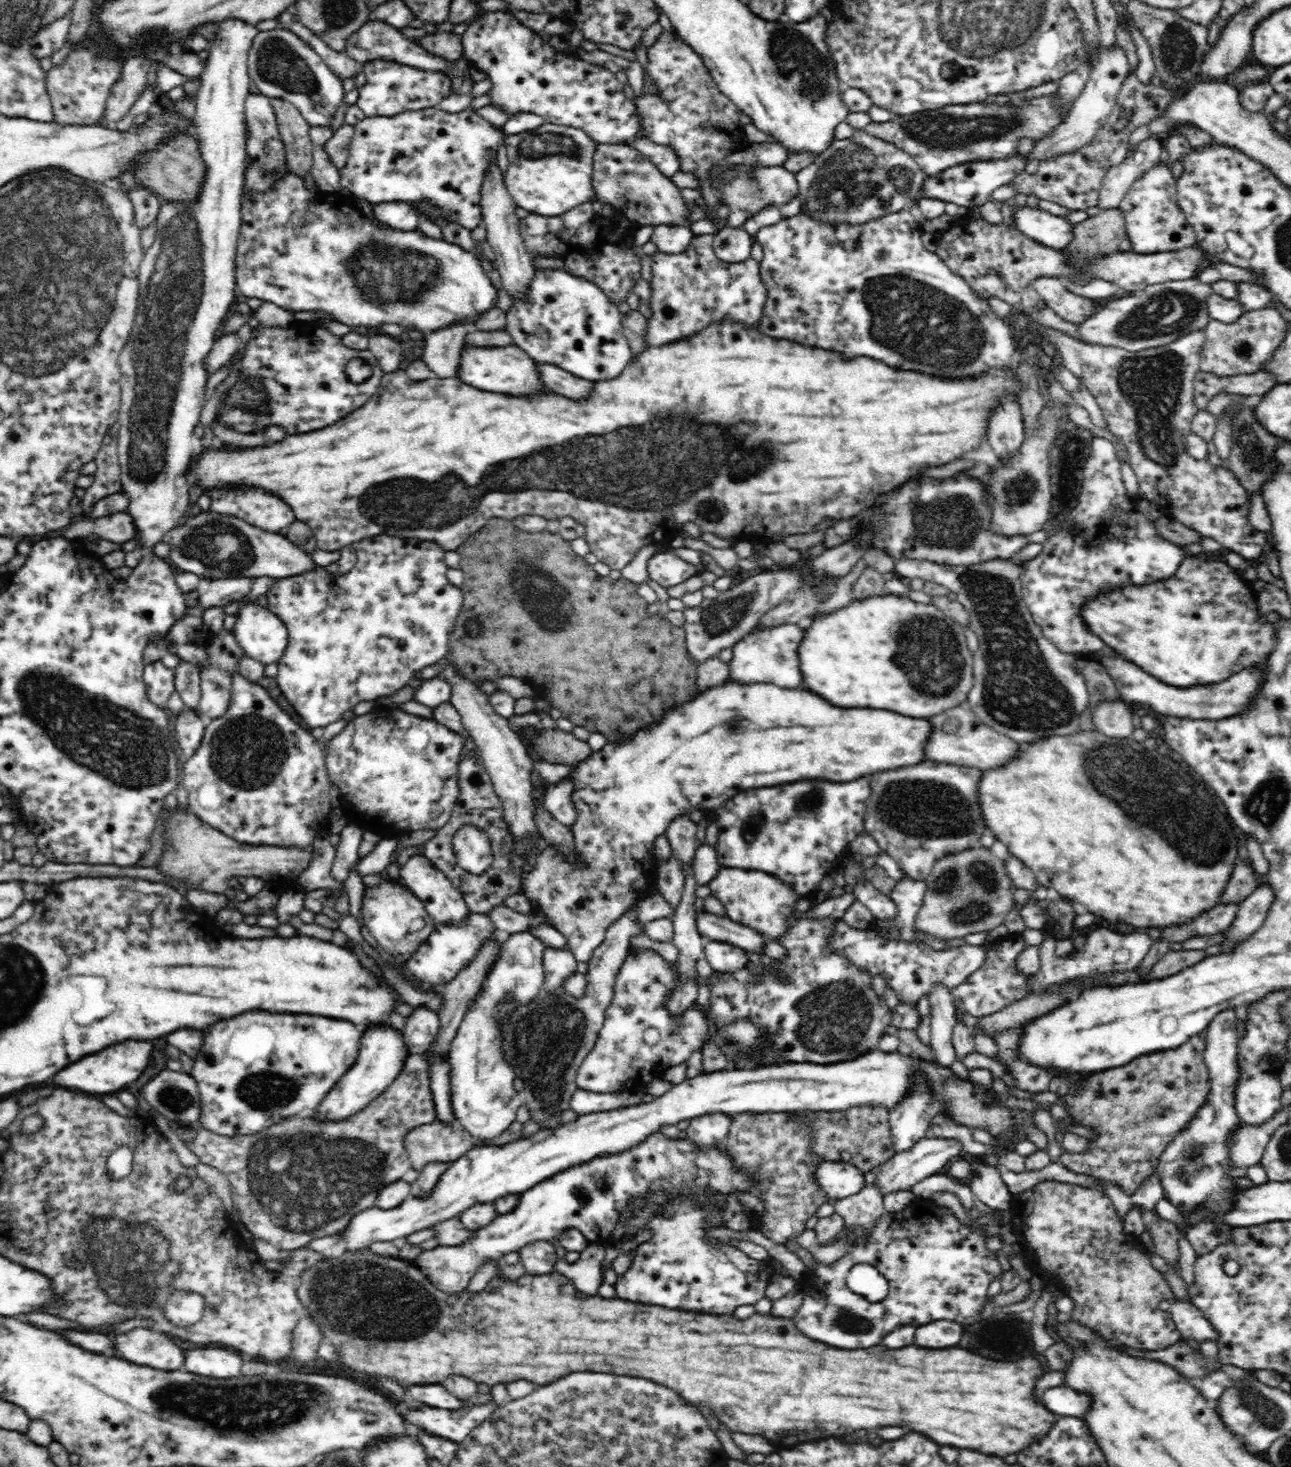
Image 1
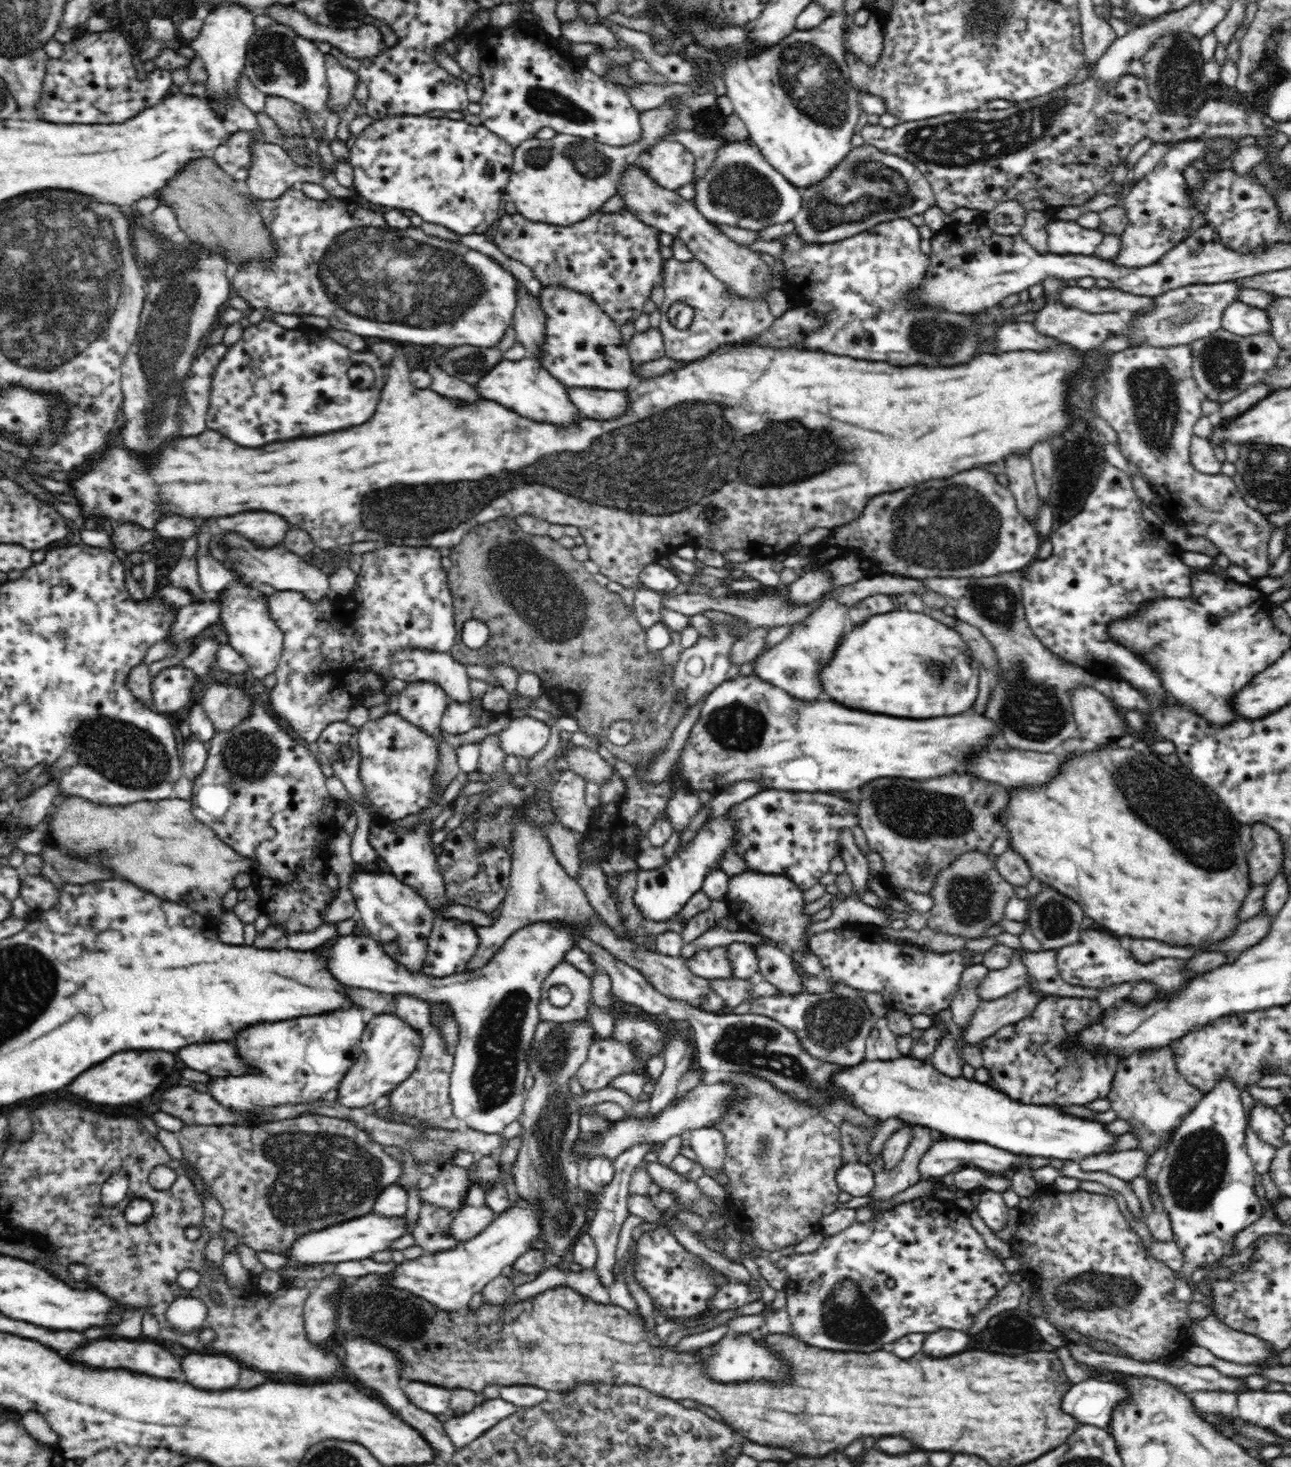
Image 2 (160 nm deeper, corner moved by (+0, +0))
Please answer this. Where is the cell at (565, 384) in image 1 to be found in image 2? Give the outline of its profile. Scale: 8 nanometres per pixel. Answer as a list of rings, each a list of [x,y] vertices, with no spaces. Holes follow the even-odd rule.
[[[569,388],[568,397],[572,399],[576,410],[588,418],[596,420],[614,420],[624,414],[628,408],[628,391],[598,390],[589,388]]]

